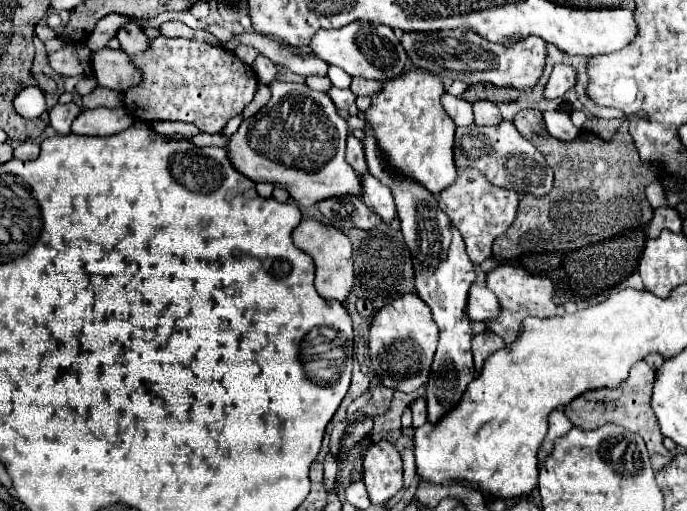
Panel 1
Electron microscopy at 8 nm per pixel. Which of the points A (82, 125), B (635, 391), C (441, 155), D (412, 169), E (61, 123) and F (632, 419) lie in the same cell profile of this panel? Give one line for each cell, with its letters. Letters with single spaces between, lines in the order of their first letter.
A
B F
C D
E

